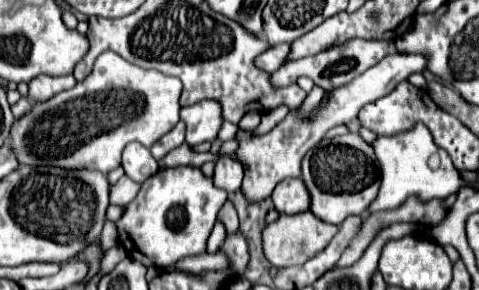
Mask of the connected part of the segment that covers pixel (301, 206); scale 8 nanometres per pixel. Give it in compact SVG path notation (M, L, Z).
M286 178L272 192L274 206L280 214L298 214L310 210L310 192L302 178Z

